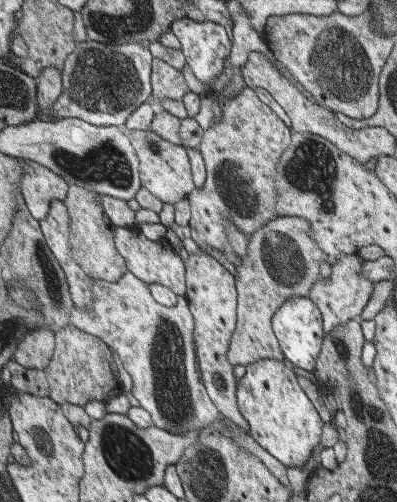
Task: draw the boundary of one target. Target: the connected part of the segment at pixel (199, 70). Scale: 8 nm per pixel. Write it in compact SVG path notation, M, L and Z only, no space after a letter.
M183 17L174 20L170 28L182 41L183 48L181 51L185 56L186 66L192 70L196 78L208 85L224 72L226 58L230 58L233 49L228 30L224 26L208 20L200 23L188 17Z

